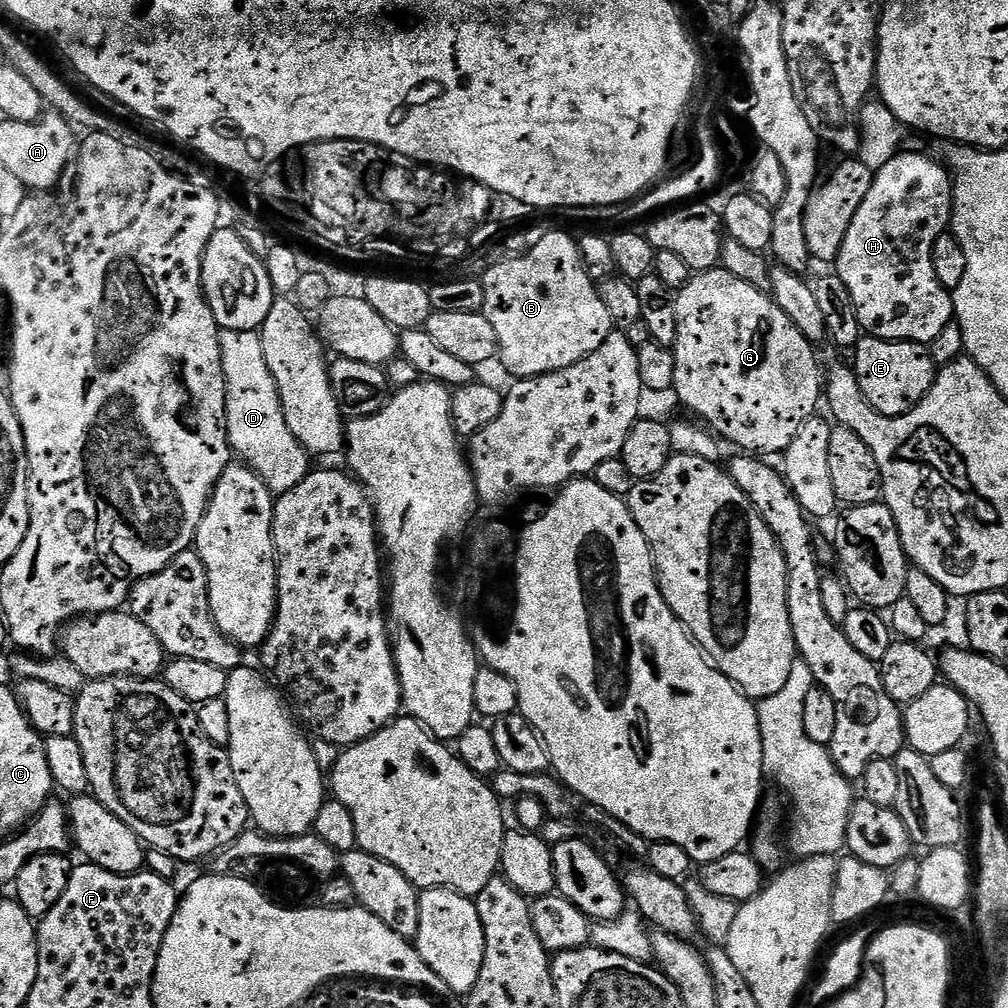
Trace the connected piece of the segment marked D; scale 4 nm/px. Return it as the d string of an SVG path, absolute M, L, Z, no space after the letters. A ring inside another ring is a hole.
M221 331L220 349L226 382L228 447L268 487L269 492L279 494L294 490L294 486L309 474L310 454L286 426L278 386L270 374L266 354L262 354L259 331Z

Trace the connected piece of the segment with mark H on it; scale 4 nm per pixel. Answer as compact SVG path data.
M901 150L886 166L875 169L870 194L858 206L858 214L854 214L850 230L846 230L846 242L842 242L842 250L835 258L835 275L846 282L850 298L854 298L861 329L879 340L908 340L928 346L947 330L948 323L953 323L952 292L938 282L932 261L934 242L949 231L952 223L954 180L949 169L941 161L940 164L920 152Z

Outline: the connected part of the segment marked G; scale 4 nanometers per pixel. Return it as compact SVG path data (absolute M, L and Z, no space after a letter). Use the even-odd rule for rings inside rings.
M717 266L708 272L695 273L688 284L675 293L675 298L678 332L674 345L676 354L674 382L672 383L674 396L677 396L694 415L701 416L705 420L703 423L717 437L725 436L730 443L737 444L740 447L737 449L748 454L768 454L764 452L783 454L790 446L790 442L794 442L794 434L798 434L798 426L802 426L806 418L817 415L819 408L816 407L819 404L821 407L822 404L822 364L820 368L819 362L816 361L817 349L804 337L802 330L798 330L798 326L794 326L794 322L790 322L790 318L786 318L786 314L778 310L778 306L772 301L767 291L756 288L750 282L730 274L725 268Z

